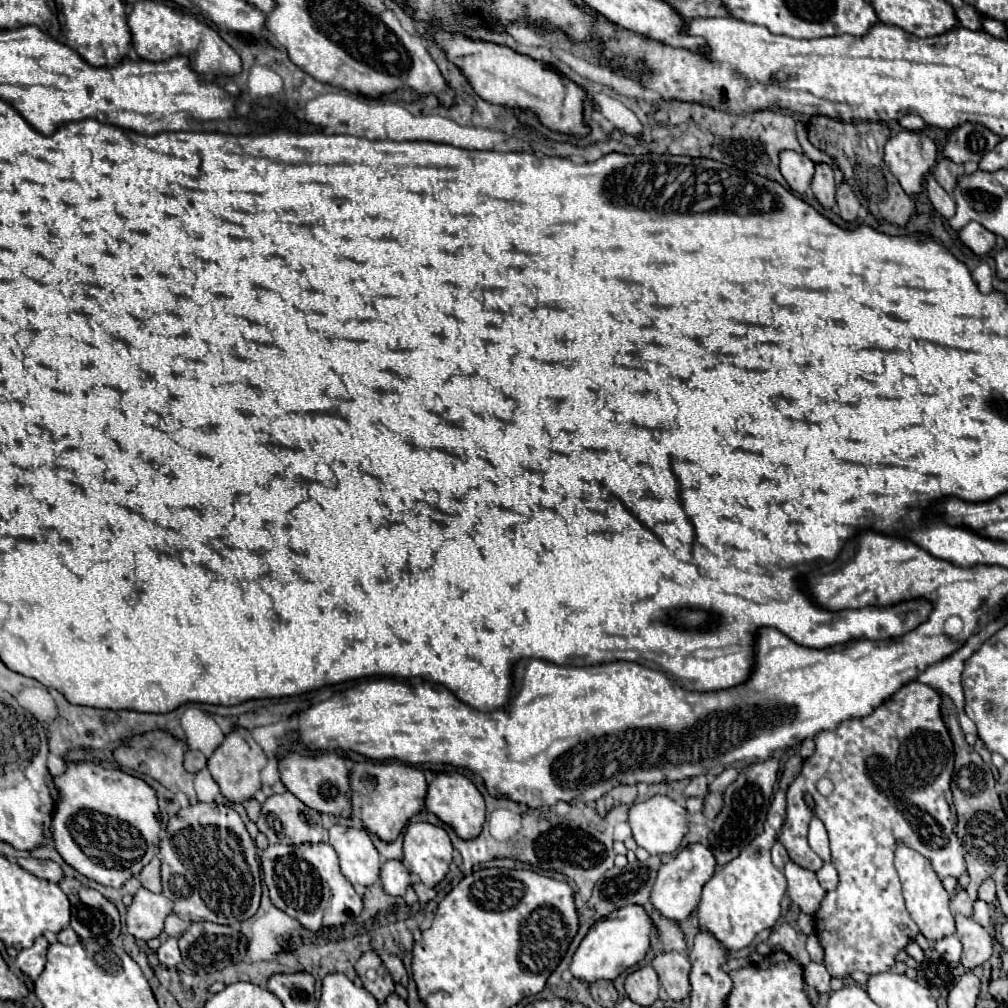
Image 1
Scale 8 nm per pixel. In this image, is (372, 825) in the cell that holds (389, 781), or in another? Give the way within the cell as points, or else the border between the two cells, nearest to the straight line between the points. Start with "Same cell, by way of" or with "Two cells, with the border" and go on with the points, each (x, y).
Same cell, by way of (385, 793)

